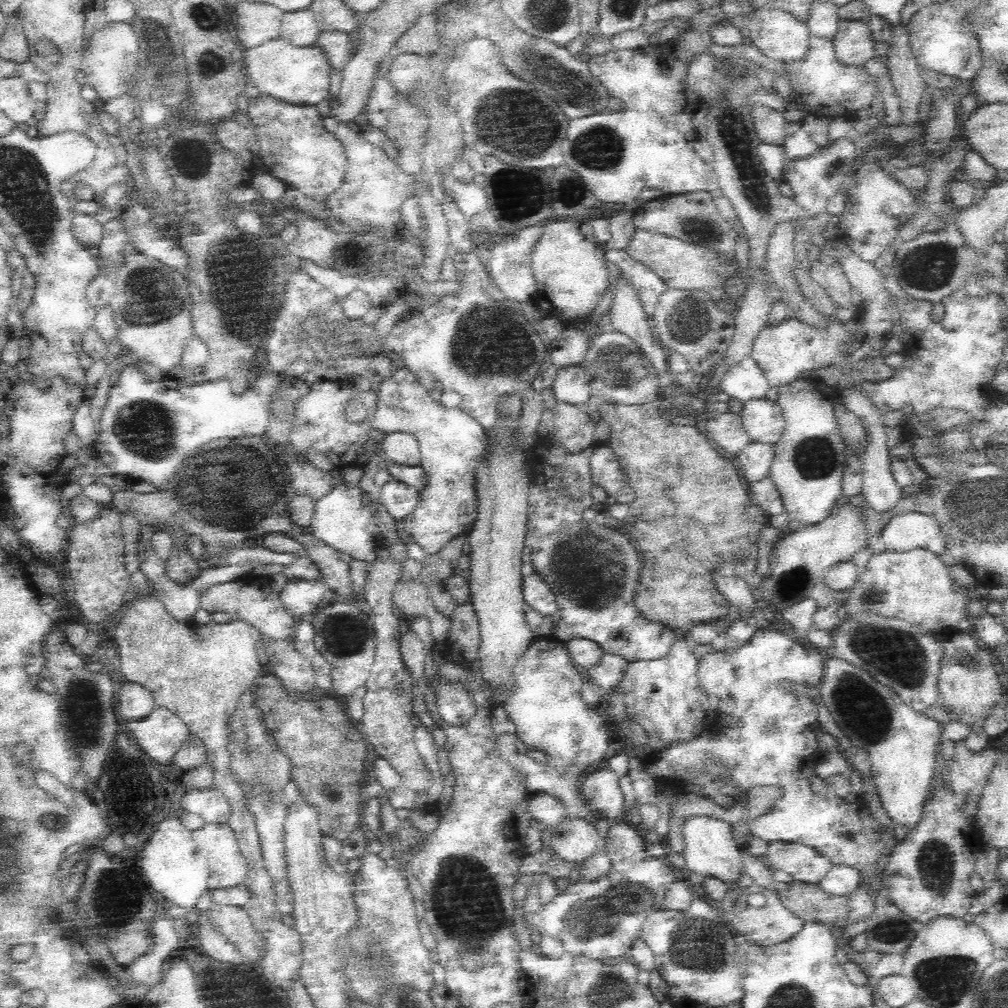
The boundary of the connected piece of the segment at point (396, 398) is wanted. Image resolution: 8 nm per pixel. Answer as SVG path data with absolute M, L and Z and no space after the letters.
M398 368L393 376L380 380L376 394L377 404L371 425L386 435L392 433L412 434L419 443L421 467L427 474L426 486L419 491L420 502L406 518L396 522L397 528L411 534L427 555L436 554L450 539L466 536L478 516L476 498L475 468L481 462L481 454L489 444L481 424L460 408L446 408L430 395L430 387L424 386L410 370Z

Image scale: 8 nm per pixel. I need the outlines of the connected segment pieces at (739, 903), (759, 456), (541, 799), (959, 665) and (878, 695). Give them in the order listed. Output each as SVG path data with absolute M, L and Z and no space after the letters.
M752 883L746 888L728 890L720 900L722 917L734 933L743 934L748 940L760 946L772 946L790 940L805 922L788 910L776 894L776 890L768 890Z
M750 442L746 449L733 456L743 479L748 485L768 477L770 464L774 460L774 446L762 442Z
M529 794L526 801L528 801L531 818L550 831L566 818L566 807L559 799L553 798L550 794Z
M960 630L947 641L943 641L943 658L937 682L940 696L936 705L943 706L952 717L970 724L965 745L974 752L980 752L988 746L990 737L984 734L984 720L990 710L997 705L1000 696L1007 691L995 669L993 652L993 649L983 646L972 631L964 633Z
M831 656L825 661L819 684L819 700L826 705L840 730L853 746L869 752L873 781L893 824L914 828L932 796L940 722L912 710L868 671L840 658Z

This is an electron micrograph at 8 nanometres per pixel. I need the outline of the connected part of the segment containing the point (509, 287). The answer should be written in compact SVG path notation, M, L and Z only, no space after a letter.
M530 226L520 230L520 234L508 236L504 242L496 244L490 252L488 270L496 286L506 294L508 300L531 300L536 294L536 280L532 270L526 270L531 264L532 244L542 236L545 226Z

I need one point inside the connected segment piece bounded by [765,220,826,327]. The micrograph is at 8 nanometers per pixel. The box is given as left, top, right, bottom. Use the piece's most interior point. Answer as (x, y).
(779, 260)

